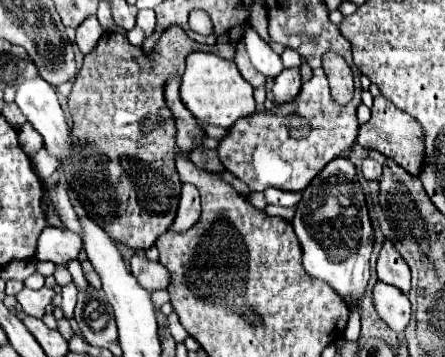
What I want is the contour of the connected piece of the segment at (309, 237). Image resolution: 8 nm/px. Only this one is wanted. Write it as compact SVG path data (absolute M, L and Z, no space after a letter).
M335 159L327 163L321 175L309 183L301 195L301 203L295 207L291 221L295 235L303 249L303 269L309 277L325 281L335 293L339 293L351 305L351 317L345 329L349 341L359 339L361 329L361 299L369 281L369 257L373 251L373 227L365 207L365 195L357 187L355 167L349 159Z

